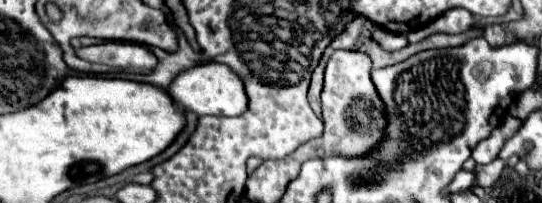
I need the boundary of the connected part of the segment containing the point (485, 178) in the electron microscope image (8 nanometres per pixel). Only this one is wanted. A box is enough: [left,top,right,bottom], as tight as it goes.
[475,159,505,187]

